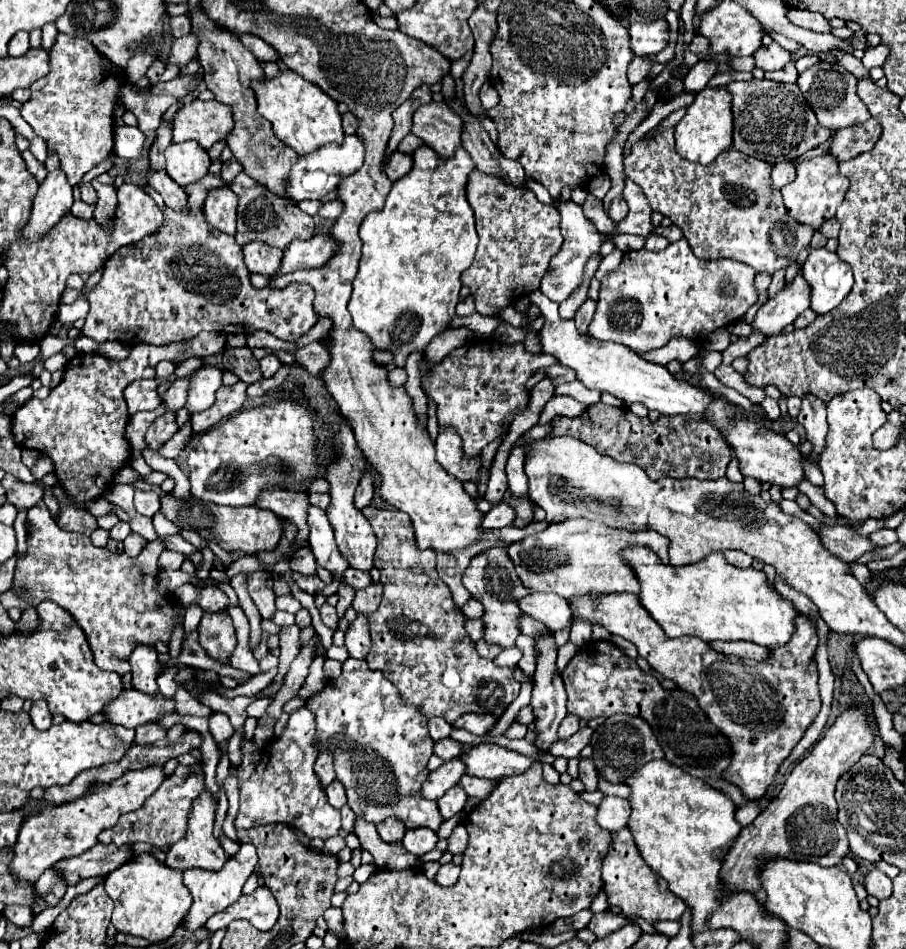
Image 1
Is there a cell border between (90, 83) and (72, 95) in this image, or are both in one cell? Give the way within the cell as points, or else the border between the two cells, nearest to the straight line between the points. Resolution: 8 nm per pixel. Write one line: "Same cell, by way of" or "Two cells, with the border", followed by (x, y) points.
Same cell, by way of (67, 90)

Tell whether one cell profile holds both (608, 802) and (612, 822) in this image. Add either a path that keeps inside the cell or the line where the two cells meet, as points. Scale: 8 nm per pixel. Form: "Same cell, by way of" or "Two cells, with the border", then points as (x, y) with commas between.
Same cell, by way of (608, 813)

